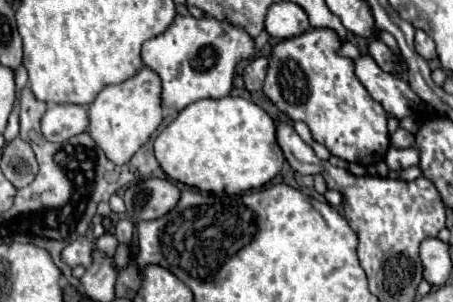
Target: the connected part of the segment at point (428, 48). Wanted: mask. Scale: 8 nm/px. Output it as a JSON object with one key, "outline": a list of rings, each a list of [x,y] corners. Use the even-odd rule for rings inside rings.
{"outline":[[[415,30],[415,50],[417,50],[425,60],[437,58],[437,54],[435,54],[435,42],[433,42],[423,30]]]}

